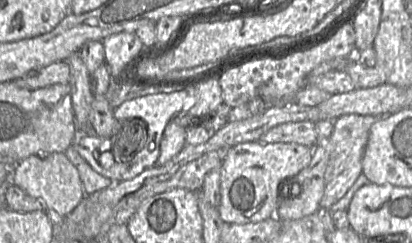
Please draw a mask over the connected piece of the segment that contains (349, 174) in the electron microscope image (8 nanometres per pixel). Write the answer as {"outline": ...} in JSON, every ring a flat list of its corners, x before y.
{"outline":[[346,114,334,120,330,136,332,153,325,172,325,193,321,207,330,209,354,185,362,174,362,160,372,125,384,116]]}

